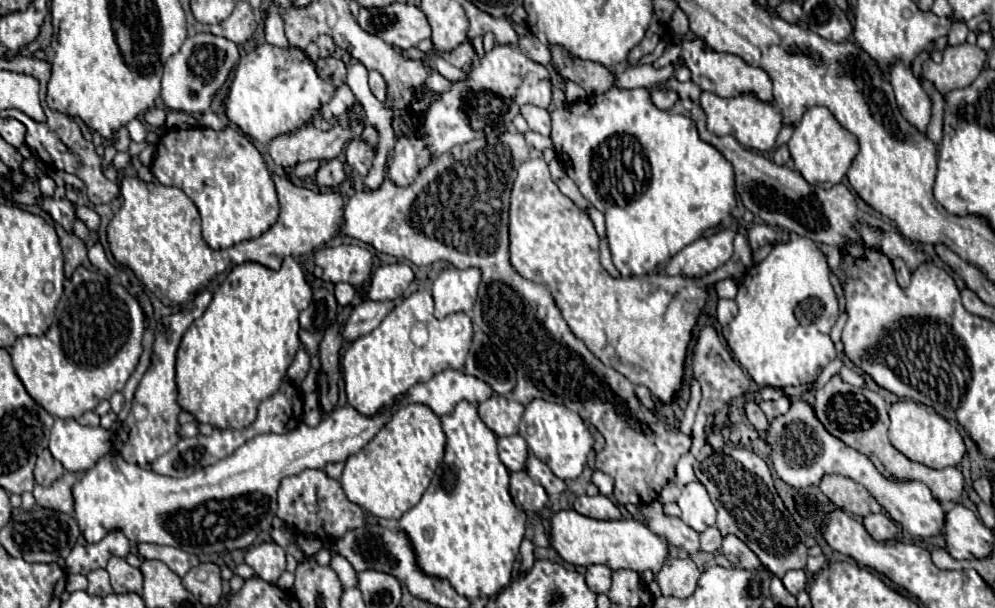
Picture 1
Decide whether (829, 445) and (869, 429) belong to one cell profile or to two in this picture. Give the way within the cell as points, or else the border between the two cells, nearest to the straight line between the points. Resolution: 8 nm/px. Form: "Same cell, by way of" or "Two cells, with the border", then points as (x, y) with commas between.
Two cells, with the border (811, 400), (817, 418), (833, 436), (842, 440), (851, 448), (863, 452), (865, 456), (871, 459), (871, 462), (873, 462), (883, 476), (893, 479)

